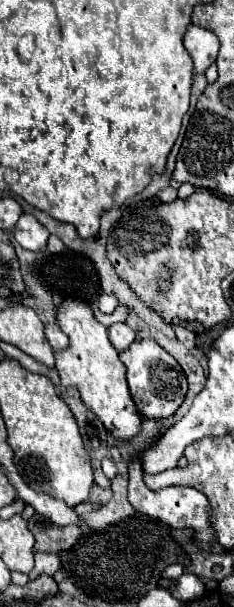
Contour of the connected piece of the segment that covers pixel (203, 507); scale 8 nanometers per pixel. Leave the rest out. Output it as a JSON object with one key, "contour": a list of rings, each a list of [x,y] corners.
{"contour":[[[140,451],[138,455],[134,455],[130,461],[128,461],[128,475],[130,475],[130,485],[128,485],[128,501],[132,503],[132,507],[152,519],[158,519],[166,525],[172,527],[178,527],[178,529],[192,529],[194,535],[192,535],[192,541],[196,543],[196,547],[202,551],[202,553],[214,553],[212,551],[212,543],[218,541],[216,537],[216,531],[210,523],[210,517],[212,517],[212,509],[210,509],[210,501],[204,493],[200,493],[198,489],[192,489],[192,487],[164,487],[164,489],[158,489],[158,491],[152,491],[146,487],[144,483],[144,469],[142,469],[142,455],[144,451]]]}

